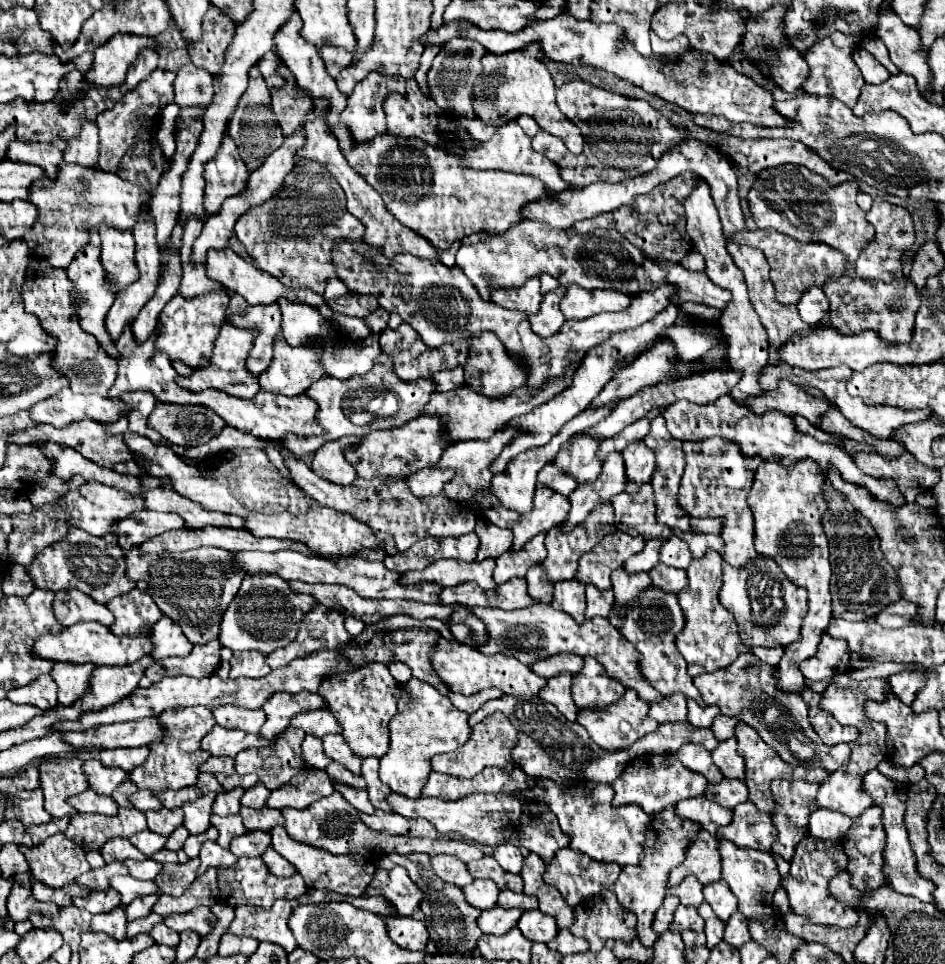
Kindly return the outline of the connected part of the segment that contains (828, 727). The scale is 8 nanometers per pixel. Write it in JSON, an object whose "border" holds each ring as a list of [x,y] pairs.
{"border":[[[806,690],[806,692],[802,692],[802,698],[810,706],[810,724],[812,724],[812,728],[816,730],[816,734],[822,738],[822,742],[826,746],[834,746],[834,744],[850,742],[850,740],[858,738],[858,730],[856,728],[842,726],[832,714],[828,714],[828,712],[818,708],[818,694]]]}

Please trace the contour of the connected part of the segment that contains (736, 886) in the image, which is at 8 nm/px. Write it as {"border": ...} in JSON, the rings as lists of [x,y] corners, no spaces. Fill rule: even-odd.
{"border":[[[720,840],[720,856],[722,856],[722,880],[728,882],[730,892],[738,900],[738,910],[746,920],[758,920],[764,922],[774,914],[772,908],[772,896],[776,888],[780,886],[780,872],[774,862],[774,858],[768,852],[750,850],[750,848],[738,848],[728,840]]]}

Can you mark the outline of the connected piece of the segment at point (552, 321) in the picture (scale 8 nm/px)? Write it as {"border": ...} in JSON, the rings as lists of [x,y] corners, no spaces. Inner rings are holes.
{"border":[[[564,286],[556,288],[554,292],[548,292],[540,304],[540,310],[528,318],[532,332],[538,334],[540,338],[548,338],[548,336],[556,334],[560,330],[560,326],[564,324],[564,316],[558,306],[562,292],[564,292]]]}

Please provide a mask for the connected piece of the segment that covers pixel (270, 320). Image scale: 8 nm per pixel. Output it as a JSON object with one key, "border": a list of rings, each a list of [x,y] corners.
{"border":[[[232,294],[226,320],[242,330],[252,330],[254,336],[254,348],[250,350],[248,358],[248,370],[252,374],[264,372],[274,354],[274,338],[280,330],[280,306],[268,304],[268,306],[248,306],[242,296]]]}

